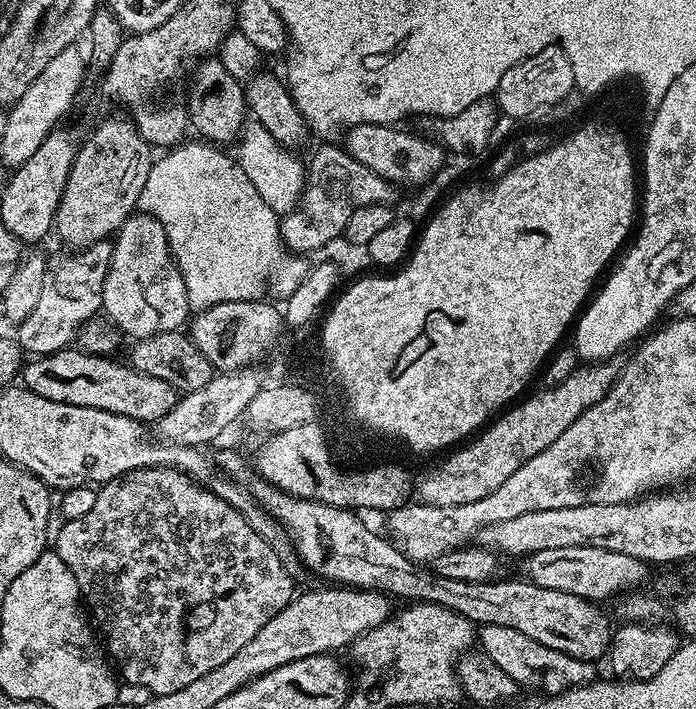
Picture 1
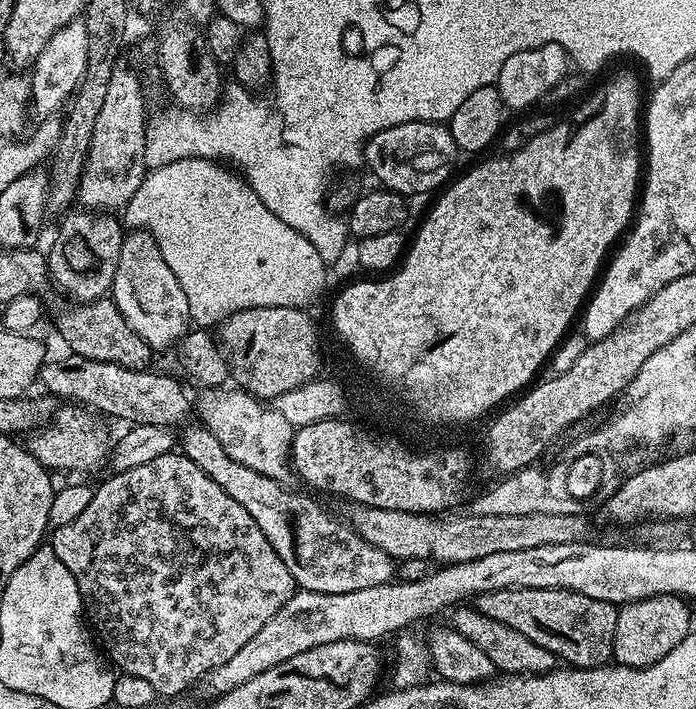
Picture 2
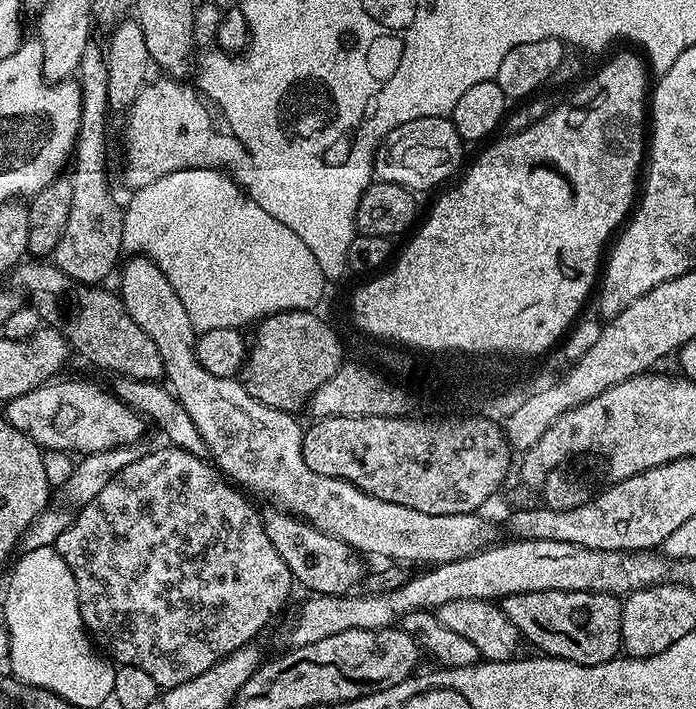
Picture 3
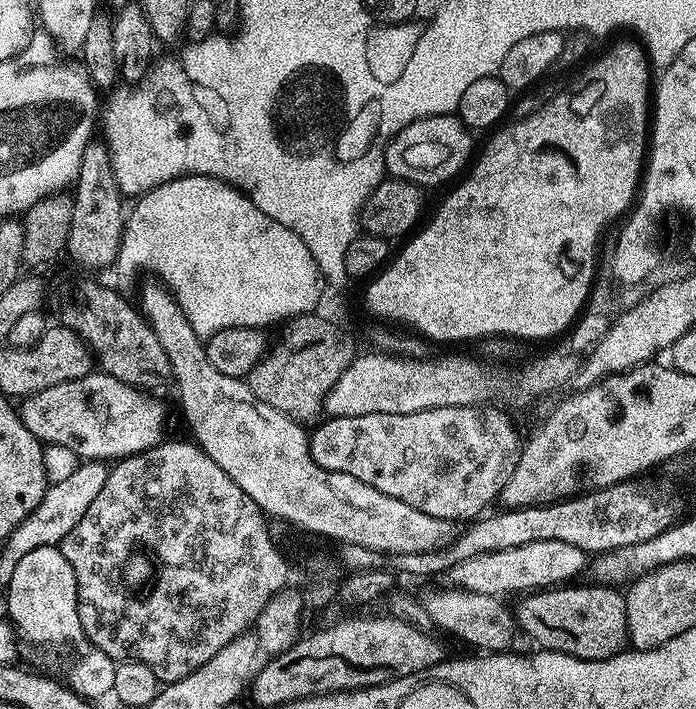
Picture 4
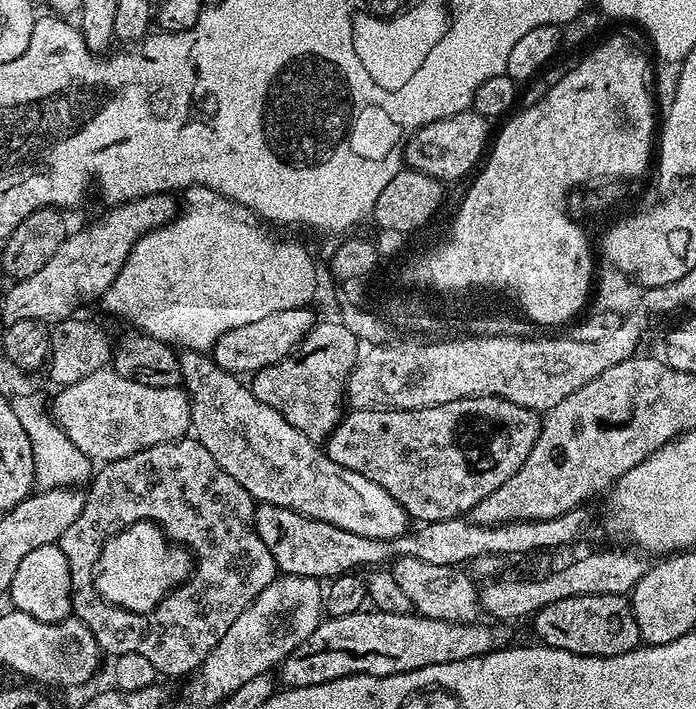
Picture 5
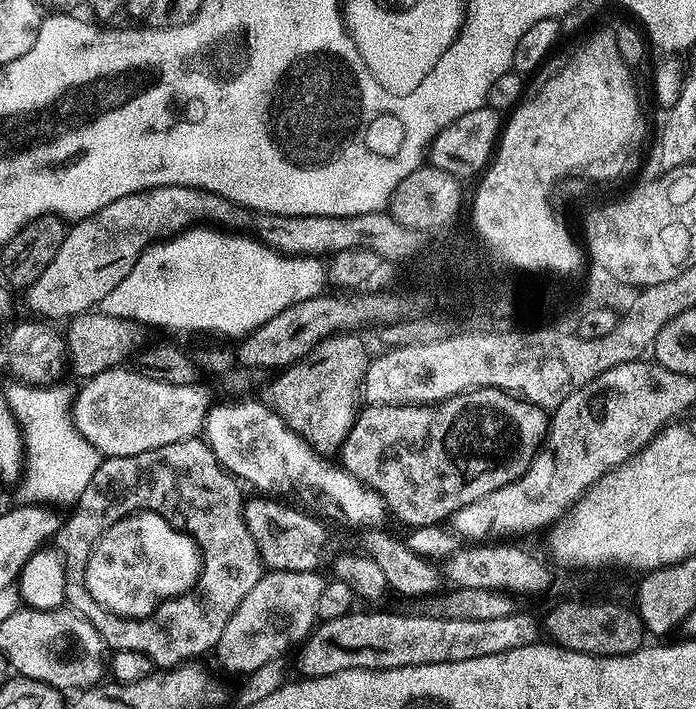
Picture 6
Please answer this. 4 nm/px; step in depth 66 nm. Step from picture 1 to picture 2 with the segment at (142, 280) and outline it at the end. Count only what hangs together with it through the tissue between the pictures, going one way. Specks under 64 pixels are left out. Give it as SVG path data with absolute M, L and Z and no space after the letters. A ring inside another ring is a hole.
M132 230L122 242L118 268L114 273L110 298L118 306L122 318L145 340L153 350L179 345L179 342L190 331L190 306L186 302L186 293L178 286L174 270L166 266L158 242L146 231Z

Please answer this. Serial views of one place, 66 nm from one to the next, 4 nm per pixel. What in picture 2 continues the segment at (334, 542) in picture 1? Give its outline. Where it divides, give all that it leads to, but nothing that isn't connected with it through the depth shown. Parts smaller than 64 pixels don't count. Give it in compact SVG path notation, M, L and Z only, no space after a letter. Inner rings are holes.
M197 424L186 429L182 451L198 470L218 482L218 486L222 486L222 490L226 490L226 494L230 494L230 498L258 522L258 530L266 534L278 558L286 562L286 570L290 570L297 589L318 594L350 594L369 586L393 583L398 572L397 561L378 546L366 542L347 519L339 520L310 496L291 492L287 483L266 478L266 474L242 466L242 462L234 462L208 428ZM511 588L510 590L490 590L486 594L478 594L474 597L474 607L482 614L486 614L488 618L495 618L505 626L514 626L514 630L518 630L518 634L526 634L526 638L530 638L530 642L538 642L538 646L550 650L550 654L554 654L557 661L563 662L565 665L573 668L600 668L612 660L614 629L618 627L618 608L617 605L610 602L598 602L598 598L586 598L586 594L578 594L561 588Z

